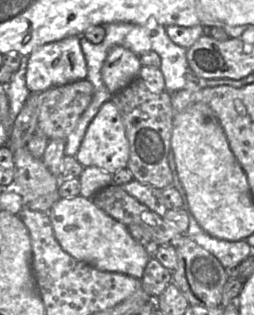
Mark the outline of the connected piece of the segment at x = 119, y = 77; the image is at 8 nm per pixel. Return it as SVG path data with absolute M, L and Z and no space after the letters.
M115 46L102 67L102 79L114 95L138 78L142 67L140 56L123 46Z

